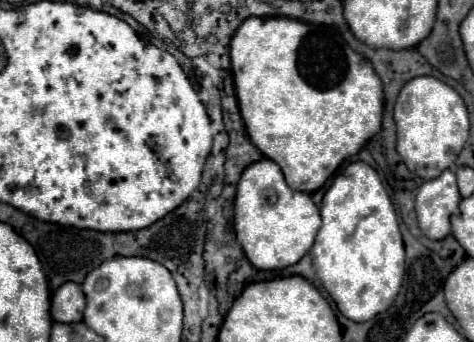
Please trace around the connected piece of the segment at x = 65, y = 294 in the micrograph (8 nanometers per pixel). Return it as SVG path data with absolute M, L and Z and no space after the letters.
M66 282L54 292L50 314L56 322L66 322L66 324L80 322L84 306L86 306L86 298L80 286L74 282Z

